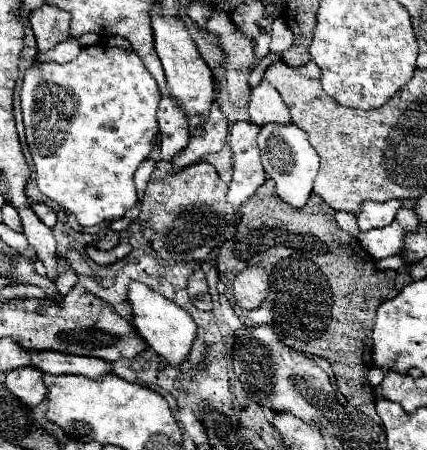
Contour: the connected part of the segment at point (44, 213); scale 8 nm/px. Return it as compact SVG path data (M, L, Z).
M32 204L32 210L36 212L36 216L48 226L48 228L54 228L56 224L56 212L52 208L48 208L46 204Z

